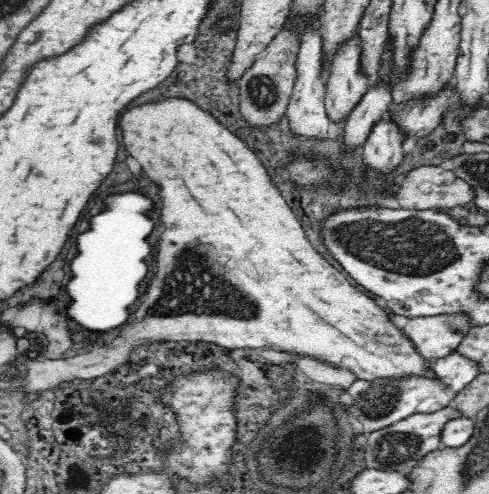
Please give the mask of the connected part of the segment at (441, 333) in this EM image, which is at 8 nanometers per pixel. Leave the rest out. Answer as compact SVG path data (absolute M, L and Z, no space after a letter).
M438 314L410 318L403 327L403 334L416 354L428 363L455 352L471 328L463 314Z

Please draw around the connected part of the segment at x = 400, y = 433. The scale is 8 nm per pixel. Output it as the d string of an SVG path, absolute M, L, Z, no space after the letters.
M446 406L432 414L412 414L393 426L368 433L365 438L366 446L359 448L364 456L364 468L392 470L392 472L402 472L402 474L410 472L426 453L431 453L441 447L440 433L442 433L444 424L458 416L457 410Z

